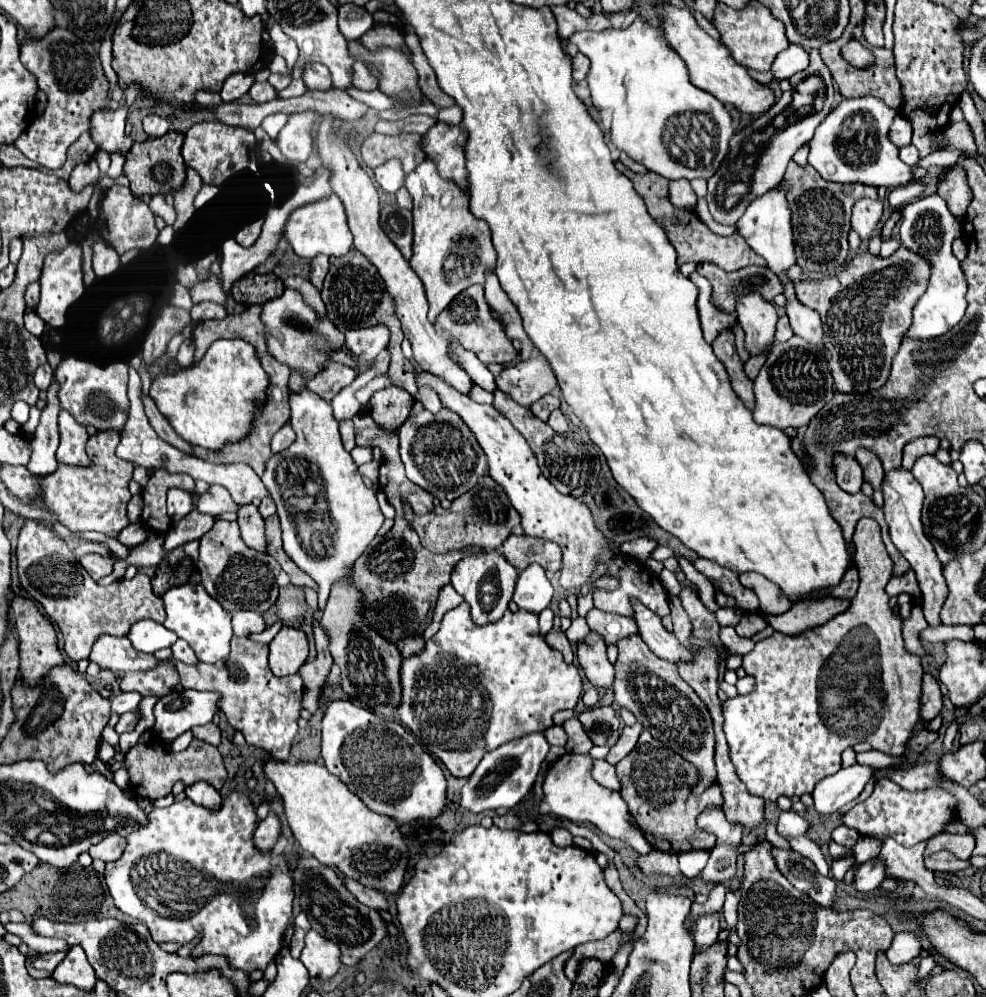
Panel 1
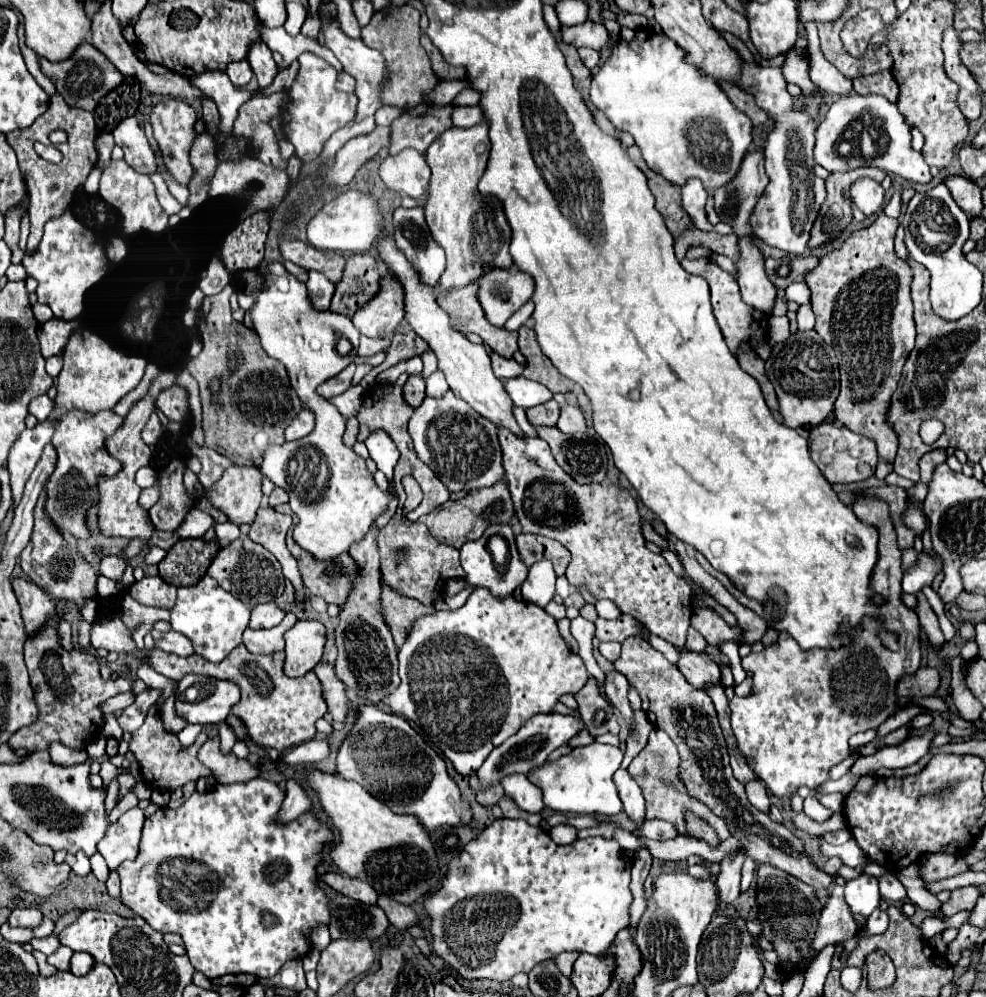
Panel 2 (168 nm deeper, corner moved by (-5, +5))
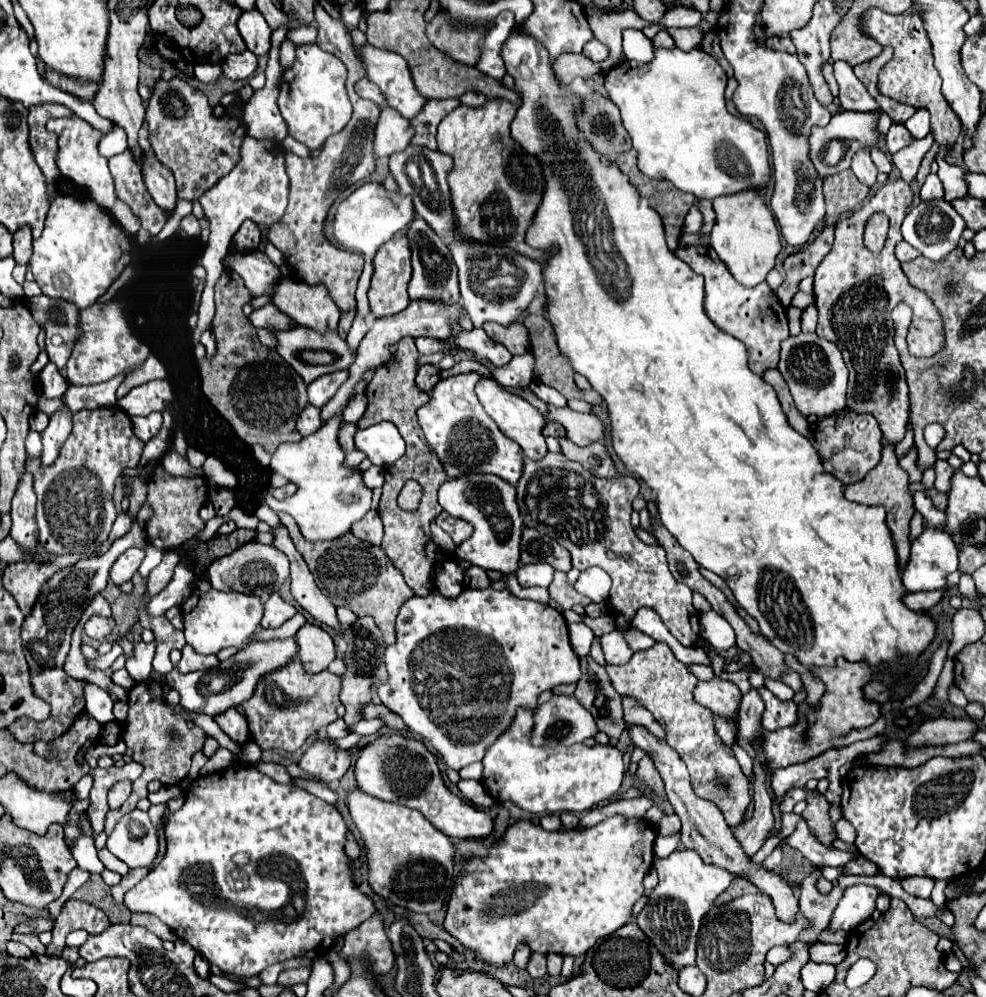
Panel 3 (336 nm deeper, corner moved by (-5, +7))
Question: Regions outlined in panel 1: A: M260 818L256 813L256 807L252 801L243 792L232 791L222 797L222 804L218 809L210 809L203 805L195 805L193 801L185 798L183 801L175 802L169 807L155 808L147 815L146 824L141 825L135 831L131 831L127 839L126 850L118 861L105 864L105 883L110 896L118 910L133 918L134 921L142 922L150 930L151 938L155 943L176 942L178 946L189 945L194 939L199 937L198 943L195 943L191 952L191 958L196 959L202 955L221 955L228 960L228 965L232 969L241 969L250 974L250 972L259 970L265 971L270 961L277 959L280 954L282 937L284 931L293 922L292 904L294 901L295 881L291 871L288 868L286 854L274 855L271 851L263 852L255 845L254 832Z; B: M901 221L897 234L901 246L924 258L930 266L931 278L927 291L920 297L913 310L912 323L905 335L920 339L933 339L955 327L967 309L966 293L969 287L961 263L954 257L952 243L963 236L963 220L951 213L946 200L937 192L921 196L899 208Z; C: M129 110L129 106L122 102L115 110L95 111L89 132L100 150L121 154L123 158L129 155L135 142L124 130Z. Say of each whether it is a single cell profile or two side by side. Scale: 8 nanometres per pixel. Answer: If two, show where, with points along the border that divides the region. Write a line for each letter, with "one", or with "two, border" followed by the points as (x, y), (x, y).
A: one
B: one
C: one

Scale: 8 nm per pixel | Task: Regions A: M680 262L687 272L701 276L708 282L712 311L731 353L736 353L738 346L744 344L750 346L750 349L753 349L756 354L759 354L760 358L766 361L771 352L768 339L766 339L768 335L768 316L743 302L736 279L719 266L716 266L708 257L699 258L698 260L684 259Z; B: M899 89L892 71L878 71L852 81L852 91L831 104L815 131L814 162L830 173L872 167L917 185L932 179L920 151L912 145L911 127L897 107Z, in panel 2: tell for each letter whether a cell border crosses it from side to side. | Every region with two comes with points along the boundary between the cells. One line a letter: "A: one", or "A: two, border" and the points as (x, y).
A: one
B: two, border (852, 91), (864, 94), (882, 94), (896, 103)

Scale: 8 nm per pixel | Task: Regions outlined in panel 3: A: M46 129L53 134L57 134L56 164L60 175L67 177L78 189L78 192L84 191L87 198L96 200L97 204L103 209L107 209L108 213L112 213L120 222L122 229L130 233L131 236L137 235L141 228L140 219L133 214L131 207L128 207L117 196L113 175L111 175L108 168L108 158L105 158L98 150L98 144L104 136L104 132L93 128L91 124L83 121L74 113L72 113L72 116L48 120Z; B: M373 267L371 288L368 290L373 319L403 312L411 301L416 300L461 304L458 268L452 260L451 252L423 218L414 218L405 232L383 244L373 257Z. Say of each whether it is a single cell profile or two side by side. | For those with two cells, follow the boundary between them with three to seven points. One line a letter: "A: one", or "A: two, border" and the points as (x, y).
A: one
B: two, border (405, 232), (411, 250), (411, 277), (407, 284), (407, 295), (411, 300)

